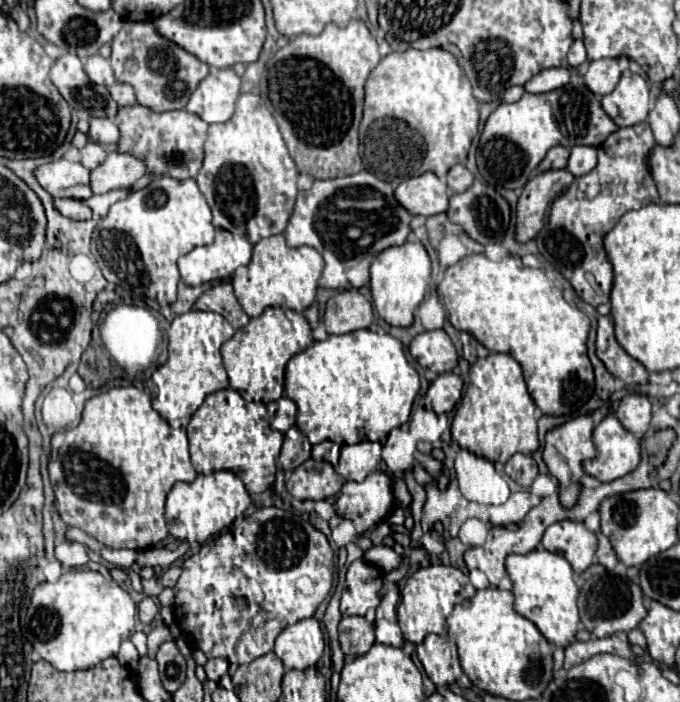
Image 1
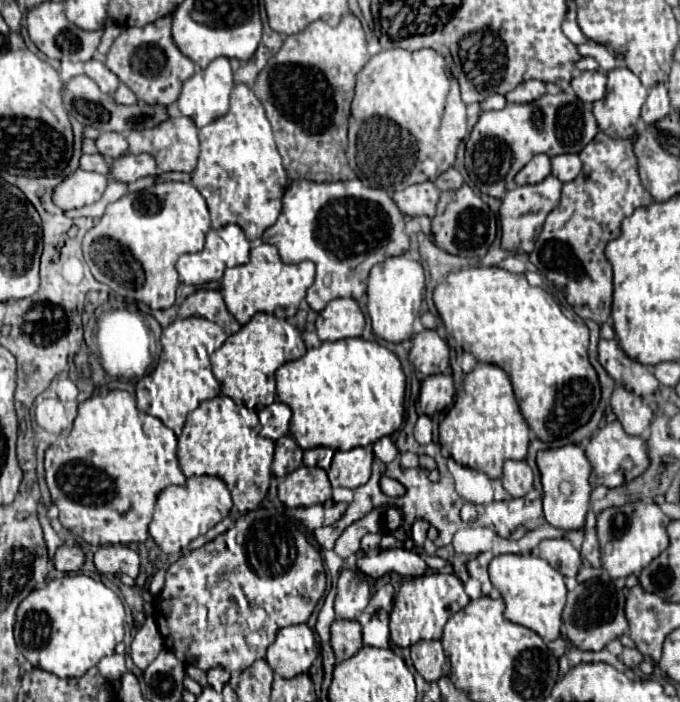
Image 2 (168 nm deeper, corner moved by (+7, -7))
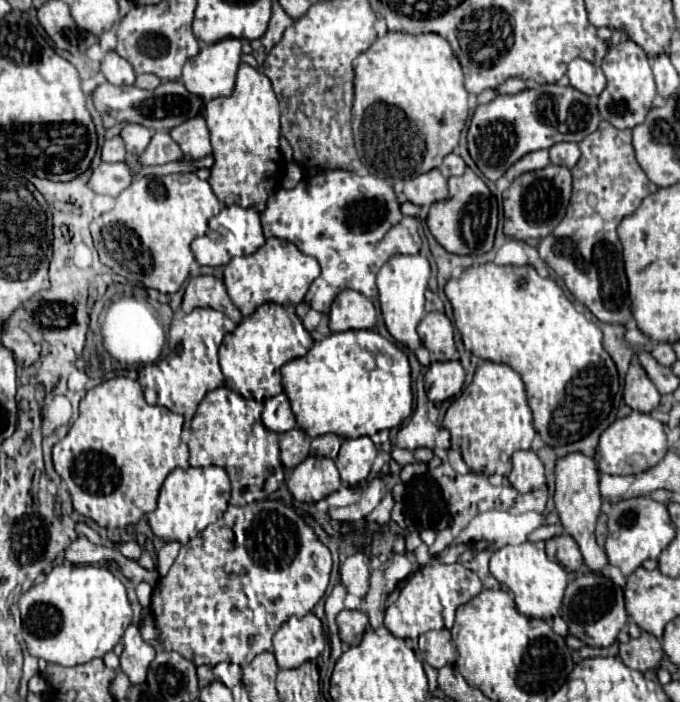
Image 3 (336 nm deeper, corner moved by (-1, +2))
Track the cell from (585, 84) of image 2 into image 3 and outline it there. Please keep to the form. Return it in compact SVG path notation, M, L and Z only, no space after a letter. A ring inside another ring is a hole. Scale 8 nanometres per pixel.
M575 58L567 66L567 78L575 90L579 90L587 96L599 96L607 82L603 70L583 58Z

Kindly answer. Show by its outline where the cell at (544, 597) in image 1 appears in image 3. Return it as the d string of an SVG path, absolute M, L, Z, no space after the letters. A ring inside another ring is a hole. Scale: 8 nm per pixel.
M523 542L519 546L503 546L493 552L489 572L501 584L505 582L515 596L517 610L529 618L553 618L563 602L563 592L569 582L569 574L559 566L559 562L549 560L545 548L535 542Z

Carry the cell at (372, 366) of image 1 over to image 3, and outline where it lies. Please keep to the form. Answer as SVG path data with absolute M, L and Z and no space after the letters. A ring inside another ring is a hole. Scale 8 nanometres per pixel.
M347 330L331 333L315 342L311 350L287 362L281 368L283 388L291 402L291 410L297 418L297 426L311 438L321 434L337 434L339 438L373 436L385 428L397 428L405 418L411 416L413 392L411 392L411 368L403 350L383 338L375 330Z

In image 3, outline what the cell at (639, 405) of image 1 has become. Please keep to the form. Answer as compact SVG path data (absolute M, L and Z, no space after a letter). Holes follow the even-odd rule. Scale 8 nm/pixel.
M631 362L625 378L625 392L623 392L625 404L637 412L649 414L653 408L659 406L659 392L649 380L647 372L639 362Z

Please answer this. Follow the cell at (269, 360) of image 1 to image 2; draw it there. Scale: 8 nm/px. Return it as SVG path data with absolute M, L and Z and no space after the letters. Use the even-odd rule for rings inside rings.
M257 313L235 335L229 335L227 341L211 355L211 365L223 395L249 411L261 411L275 401L275 371L283 363L299 359L303 353L305 345L295 325L285 319L277 319L275 315Z

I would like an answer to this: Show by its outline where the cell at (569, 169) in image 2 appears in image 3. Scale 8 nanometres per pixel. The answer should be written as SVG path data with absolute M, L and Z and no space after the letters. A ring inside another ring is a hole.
M559 142L549 148L549 158L551 158L551 164L573 168L575 162L579 160L579 148L575 142Z

